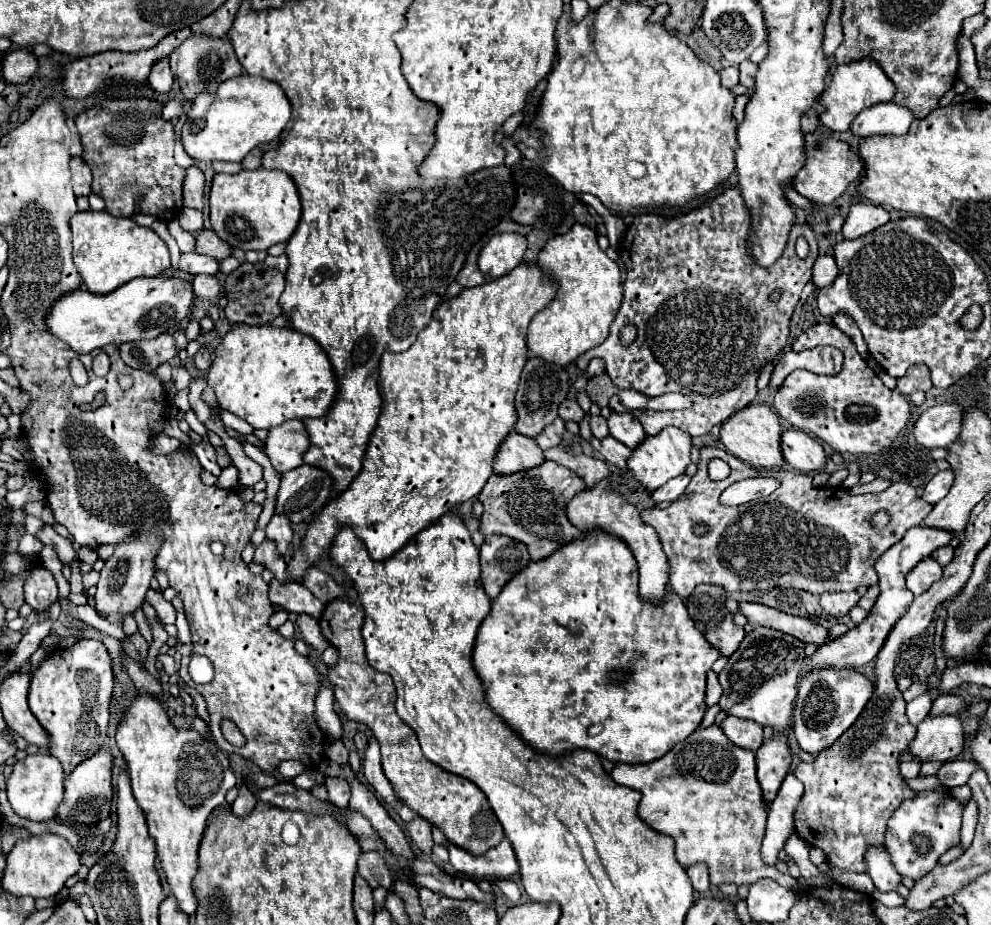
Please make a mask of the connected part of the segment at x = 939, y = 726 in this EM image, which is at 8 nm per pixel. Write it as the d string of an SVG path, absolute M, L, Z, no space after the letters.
M926 716L918 724L918 732L908 752L918 762L948 762L964 748L962 722L958 716Z

